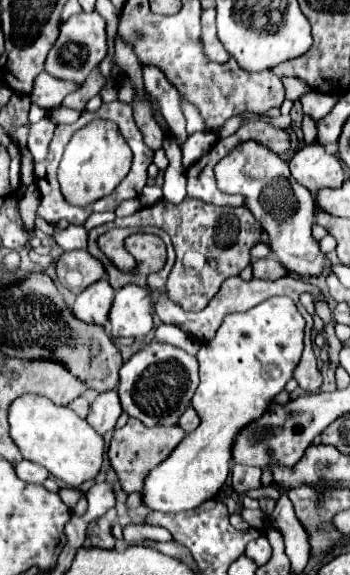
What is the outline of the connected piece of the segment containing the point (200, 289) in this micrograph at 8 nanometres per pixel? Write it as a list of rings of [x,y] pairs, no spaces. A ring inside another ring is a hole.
[[[185,198],[181,204],[175,206],[175,204],[169,204],[167,200],[161,200],[153,206],[145,206],[137,210],[133,216],[117,218],[115,222],[89,230],[88,251],[104,264],[109,276],[115,275],[115,272],[109,270],[108,259],[99,249],[96,241],[107,230],[123,228],[123,226],[159,226],[161,230],[167,230],[167,234],[171,236],[177,260],[167,278],[165,292],[157,292],[157,290],[149,290],[149,292],[153,300],[157,300],[163,294],[167,300],[181,304],[181,308],[193,310],[193,312],[203,310],[207,306],[207,302],[217,292],[219,282],[231,276],[239,276],[239,272],[251,264],[249,250],[253,244],[259,242],[259,232],[261,232],[261,224],[251,216],[247,206],[219,208],[219,206],[211,206],[193,198]],[[233,222],[235,222],[235,230],[233,230]]]

